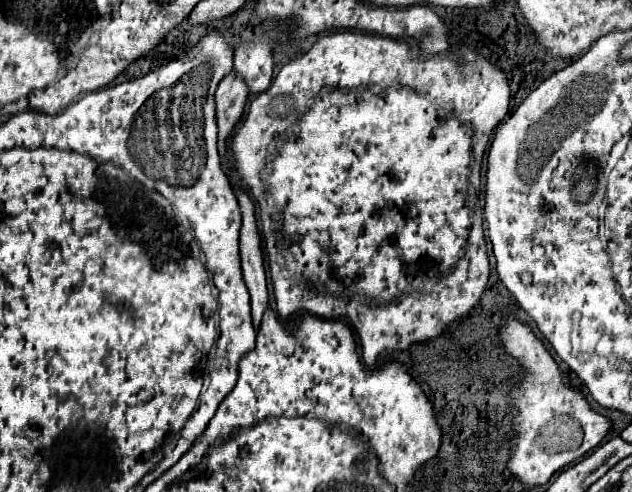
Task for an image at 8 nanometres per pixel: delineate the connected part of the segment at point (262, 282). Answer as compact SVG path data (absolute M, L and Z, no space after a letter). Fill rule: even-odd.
M234 190L238 202L240 202L240 214L242 214L242 230L240 230L240 258L242 258L242 272L246 288L252 296L252 320L254 326L260 326L266 302L268 302L268 290L266 290L266 274L264 274L264 258L260 248L260 232L254 216L254 204L250 196L242 190Z

